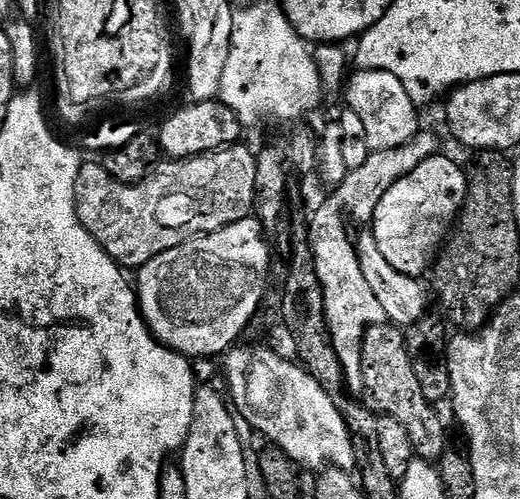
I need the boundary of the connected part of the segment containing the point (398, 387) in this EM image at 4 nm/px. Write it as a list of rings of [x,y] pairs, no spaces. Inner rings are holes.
[[[393,324],[371,326],[365,331],[360,367],[366,390],[370,393],[373,409],[379,415],[395,418],[408,428],[408,436],[414,445],[415,455],[427,460],[438,460],[448,449],[446,426],[435,407],[424,396],[424,388],[416,378],[416,368],[412,368],[408,338]]]

